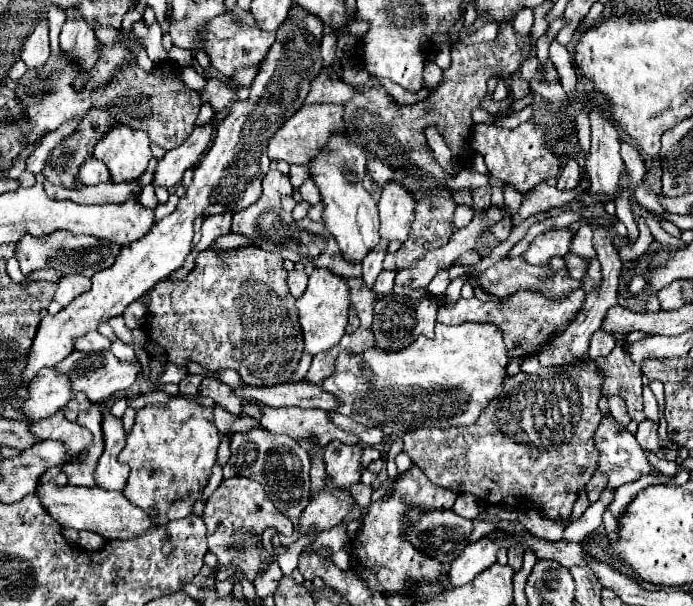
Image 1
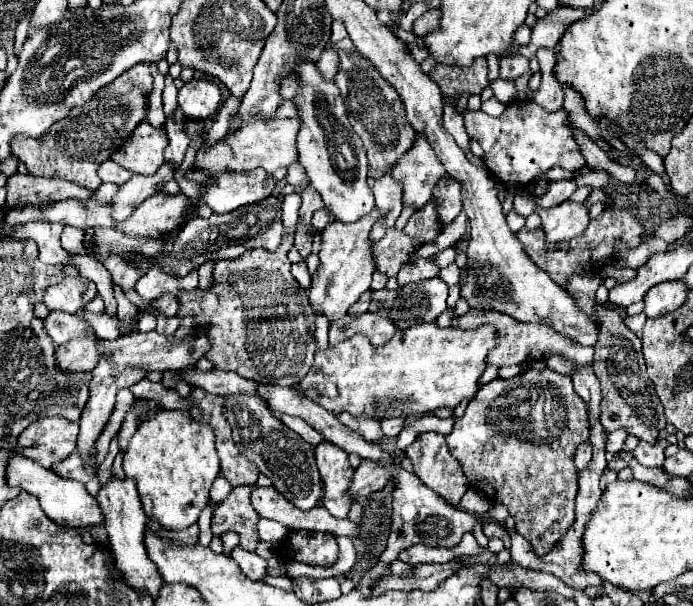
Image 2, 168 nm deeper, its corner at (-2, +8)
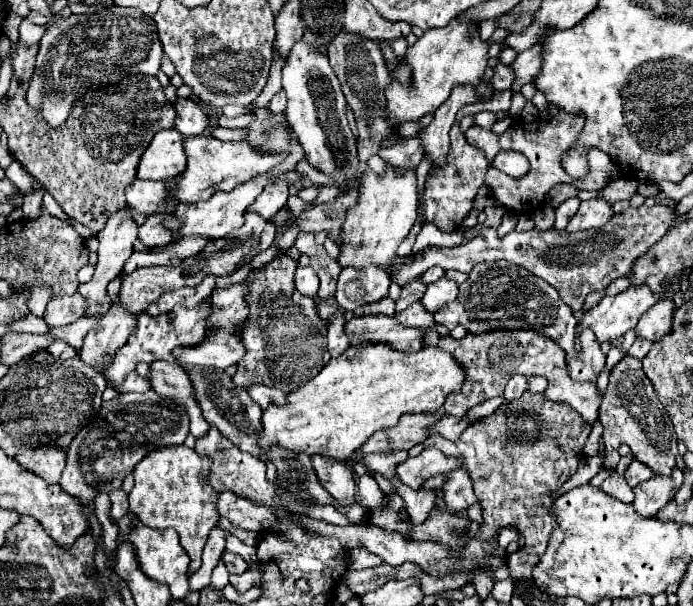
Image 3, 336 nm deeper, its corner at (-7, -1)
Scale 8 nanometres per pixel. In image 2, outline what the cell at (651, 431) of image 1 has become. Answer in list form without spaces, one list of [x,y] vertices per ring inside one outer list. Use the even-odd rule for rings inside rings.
[[[638,441],[638,447],[634,449],[634,457],[640,461],[640,465],[660,467],[664,461],[664,443],[658,441],[658,445],[650,445],[648,441]]]

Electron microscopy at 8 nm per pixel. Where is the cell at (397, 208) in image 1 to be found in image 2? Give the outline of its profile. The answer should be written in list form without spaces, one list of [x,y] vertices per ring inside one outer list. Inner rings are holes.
[[[418,135],[414,147],[402,155],[392,169],[394,177],[402,181],[402,203],[414,209],[426,205],[438,179],[446,175],[430,143],[422,135]]]

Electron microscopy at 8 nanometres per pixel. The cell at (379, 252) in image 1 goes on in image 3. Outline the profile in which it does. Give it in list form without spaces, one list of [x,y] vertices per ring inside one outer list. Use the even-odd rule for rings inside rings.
[[[413,136],[397,146],[391,146],[387,150],[377,152],[383,160],[389,160],[395,168],[405,170],[405,168],[415,168],[423,160],[423,146],[419,146],[419,136]]]

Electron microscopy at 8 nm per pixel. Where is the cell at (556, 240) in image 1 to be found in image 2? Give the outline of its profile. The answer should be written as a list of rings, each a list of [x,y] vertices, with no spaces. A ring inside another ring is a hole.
[[[564,201],[554,209],[536,209],[546,241],[570,241],[588,227],[588,209],[582,203]]]

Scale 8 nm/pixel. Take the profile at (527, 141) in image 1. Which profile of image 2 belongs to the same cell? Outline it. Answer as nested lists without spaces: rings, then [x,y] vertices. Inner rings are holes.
[[[514,101],[508,105],[504,115],[496,119],[484,111],[466,111],[464,125],[468,135],[484,149],[484,163],[488,171],[506,185],[528,185],[554,165],[560,165],[566,171],[576,171],[586,165],[580,147],[570,133],[572,123],[568,121],[568,113],[564,109],[548,113],[534,101]]]

